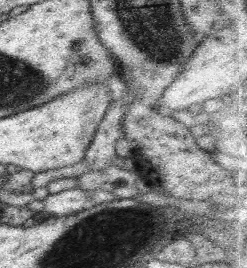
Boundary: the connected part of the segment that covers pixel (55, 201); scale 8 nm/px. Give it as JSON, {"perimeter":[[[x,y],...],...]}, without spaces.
{"perimeter":[[[79,187],[63,190],[57,194],[49,193],[43,199],[45,204],[43,211],[48,212],[51,217],[69,216],[88,208],[89,199],[91,191],[81,190]]]}

